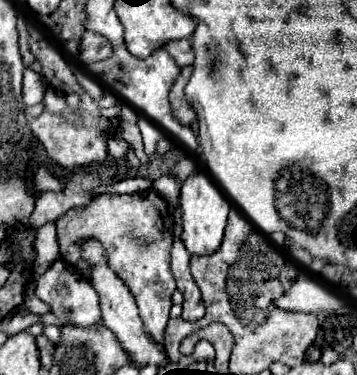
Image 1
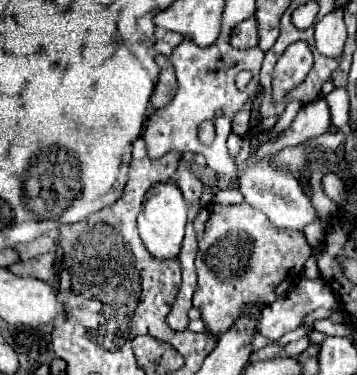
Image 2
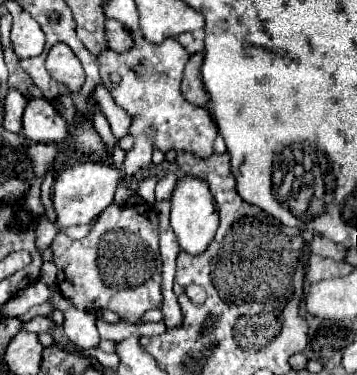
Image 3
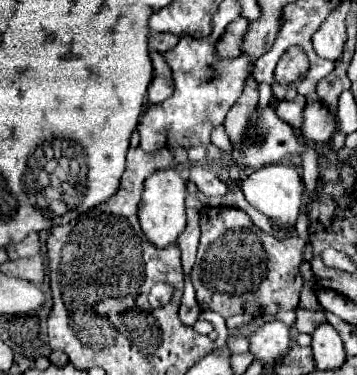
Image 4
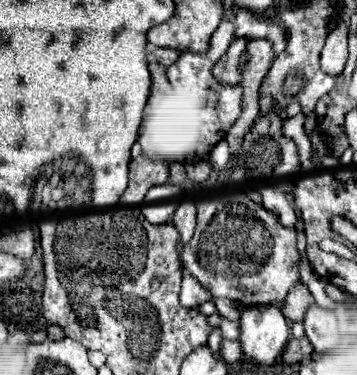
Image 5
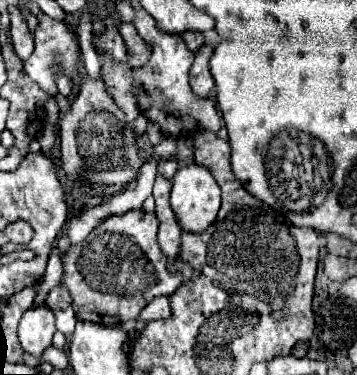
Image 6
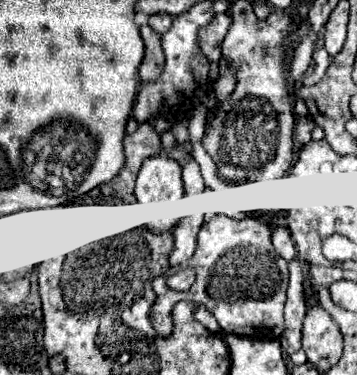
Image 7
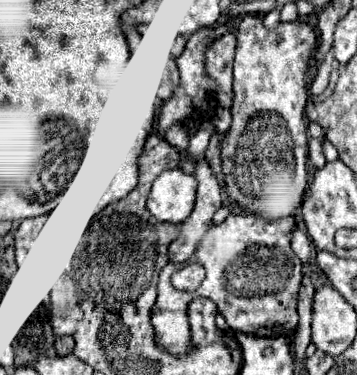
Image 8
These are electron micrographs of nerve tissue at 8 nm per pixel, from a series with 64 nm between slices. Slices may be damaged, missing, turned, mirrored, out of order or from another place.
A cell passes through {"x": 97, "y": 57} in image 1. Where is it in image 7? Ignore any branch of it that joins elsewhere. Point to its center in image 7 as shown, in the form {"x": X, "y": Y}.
{"x": 210, "y": 39}

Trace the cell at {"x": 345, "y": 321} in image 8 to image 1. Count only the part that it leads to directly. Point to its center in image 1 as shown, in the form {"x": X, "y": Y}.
{"x": 16, "y": 361}

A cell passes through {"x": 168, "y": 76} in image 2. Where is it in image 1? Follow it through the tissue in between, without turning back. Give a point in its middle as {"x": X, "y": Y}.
{"x": 180, "y": 110}

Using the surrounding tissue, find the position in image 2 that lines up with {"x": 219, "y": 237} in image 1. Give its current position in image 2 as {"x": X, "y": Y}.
{"x": 146, "y": 249}

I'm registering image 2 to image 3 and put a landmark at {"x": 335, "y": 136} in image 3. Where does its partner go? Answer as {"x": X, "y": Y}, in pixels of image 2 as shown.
{"x": 21, "y": 136}

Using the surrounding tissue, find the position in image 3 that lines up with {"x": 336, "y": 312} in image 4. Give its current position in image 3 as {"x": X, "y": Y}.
{"x": 20, "y": 312}

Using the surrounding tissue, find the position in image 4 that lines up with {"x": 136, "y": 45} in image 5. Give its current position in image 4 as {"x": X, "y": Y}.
{"x": 134, "y": 33}

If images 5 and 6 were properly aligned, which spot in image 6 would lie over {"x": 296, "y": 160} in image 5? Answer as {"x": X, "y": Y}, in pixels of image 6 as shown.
{"x": 63, "y": 142}

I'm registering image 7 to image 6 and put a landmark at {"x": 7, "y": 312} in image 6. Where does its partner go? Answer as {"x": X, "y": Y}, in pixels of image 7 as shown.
{"x": 351, "y": 331}

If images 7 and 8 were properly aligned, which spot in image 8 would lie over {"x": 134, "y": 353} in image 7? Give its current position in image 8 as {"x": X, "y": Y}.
{"x": 142, "y": 345}

